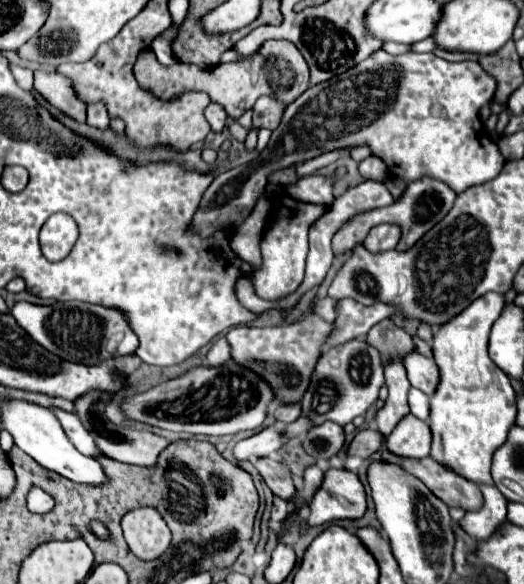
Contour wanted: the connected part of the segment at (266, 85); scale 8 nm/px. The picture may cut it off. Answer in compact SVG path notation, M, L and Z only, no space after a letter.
M276 39L266 41L258 49L258 53L252 55L250 59L224 63L214 67L214 71L204 71L196 65L186 65L186 63L162 67L154 51L148 49L138 55L138 61L134 65L134 77L136 81L140 81L142 89L150 91L158 99L174 99L184 91L204 91L210 95L214 103L222 105L228 117L232 119L242 117L244 111L252 109L256 99L262 95L270 95L280 103L290 105L310 87L310 71L302 53L290 41L276 41Z

